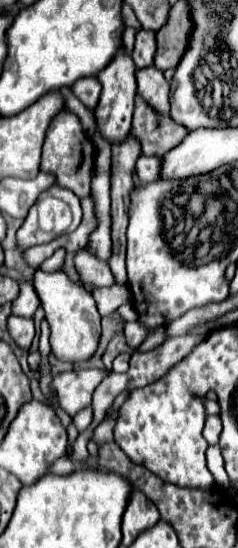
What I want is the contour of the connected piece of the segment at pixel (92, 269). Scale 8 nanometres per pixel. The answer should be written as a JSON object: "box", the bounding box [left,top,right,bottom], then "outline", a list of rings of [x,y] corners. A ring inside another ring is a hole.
{"box":[74,248,114,290],"outline":[[[82,248],[76,252],[74,256],[74,264],[76,264],[76,272],[80,276],[80,286],[86,290],[94,290],[94,288],[102,288],[102,286],[112,286],[114,278],[112,272],[108,270],[108,264],[104,260],[100,260],[98,256],[94,256],[88,248]]]}

